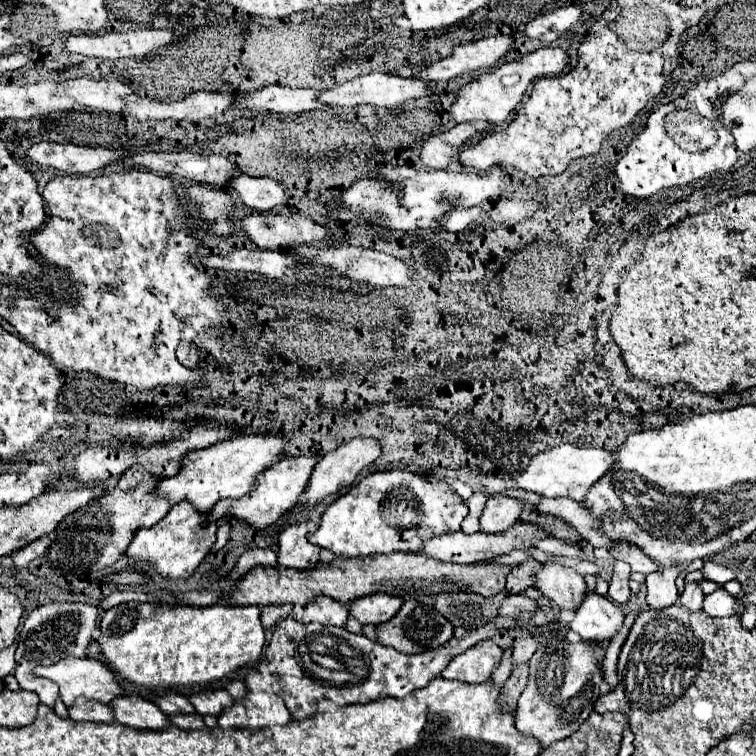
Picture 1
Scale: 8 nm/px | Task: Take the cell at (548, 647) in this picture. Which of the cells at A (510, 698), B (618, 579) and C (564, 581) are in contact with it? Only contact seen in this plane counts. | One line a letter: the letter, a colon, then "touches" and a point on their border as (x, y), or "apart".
A: touches (524, 687)
B: apart
C: apart

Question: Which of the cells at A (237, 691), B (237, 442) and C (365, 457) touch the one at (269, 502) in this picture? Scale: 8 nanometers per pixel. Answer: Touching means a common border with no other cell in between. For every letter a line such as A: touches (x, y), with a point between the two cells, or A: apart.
A: apart
B: touches (249, 490)
C: touches (308, 481)

